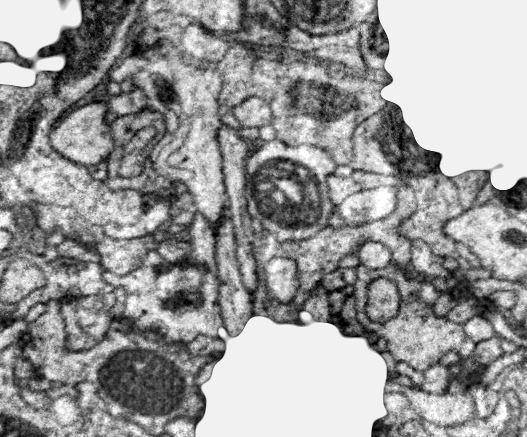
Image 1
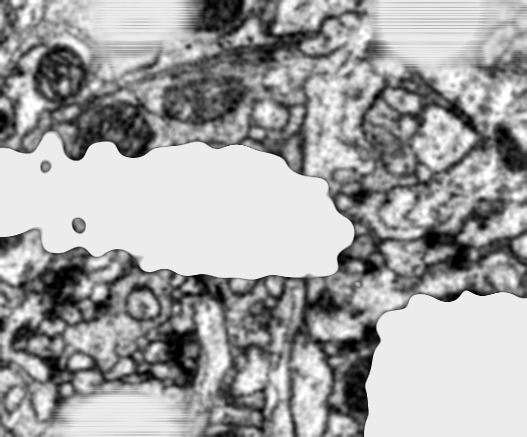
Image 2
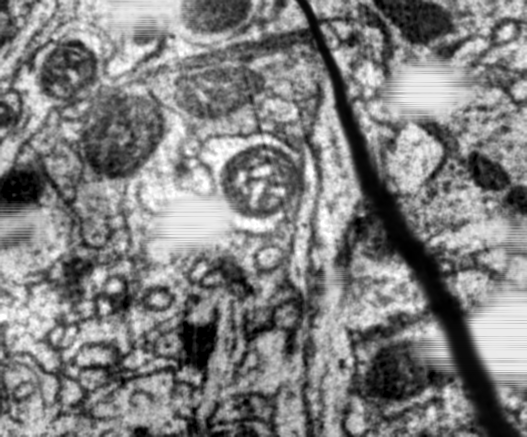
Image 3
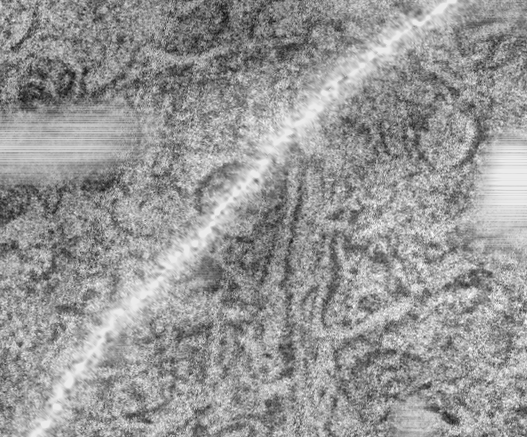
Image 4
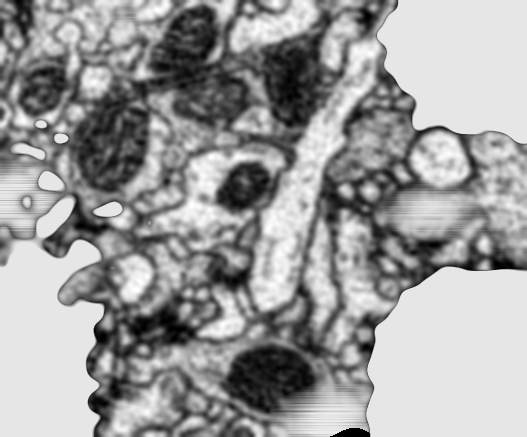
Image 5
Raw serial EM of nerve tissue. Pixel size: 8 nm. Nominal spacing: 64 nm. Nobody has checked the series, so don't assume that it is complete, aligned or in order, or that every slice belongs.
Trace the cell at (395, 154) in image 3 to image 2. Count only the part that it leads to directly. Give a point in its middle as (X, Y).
(443, 139)

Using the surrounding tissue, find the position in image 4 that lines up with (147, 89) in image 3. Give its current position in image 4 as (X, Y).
(128, 103)

